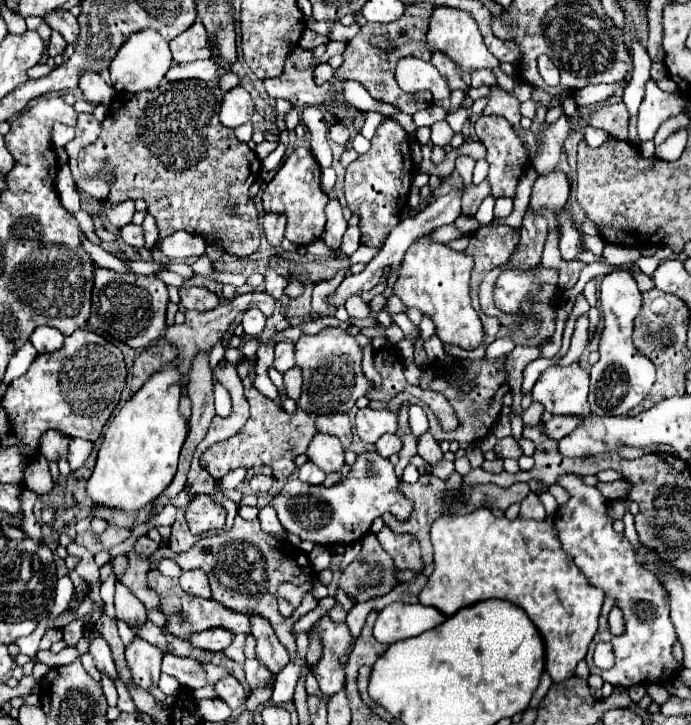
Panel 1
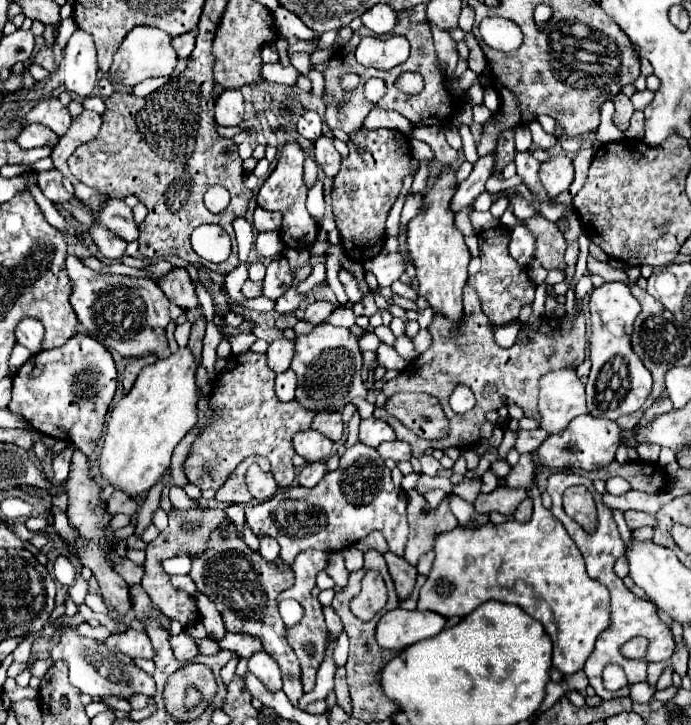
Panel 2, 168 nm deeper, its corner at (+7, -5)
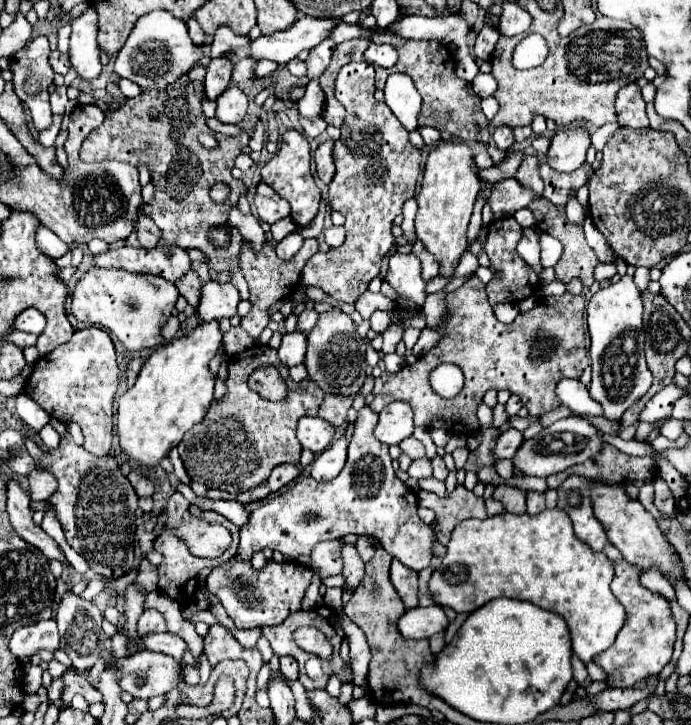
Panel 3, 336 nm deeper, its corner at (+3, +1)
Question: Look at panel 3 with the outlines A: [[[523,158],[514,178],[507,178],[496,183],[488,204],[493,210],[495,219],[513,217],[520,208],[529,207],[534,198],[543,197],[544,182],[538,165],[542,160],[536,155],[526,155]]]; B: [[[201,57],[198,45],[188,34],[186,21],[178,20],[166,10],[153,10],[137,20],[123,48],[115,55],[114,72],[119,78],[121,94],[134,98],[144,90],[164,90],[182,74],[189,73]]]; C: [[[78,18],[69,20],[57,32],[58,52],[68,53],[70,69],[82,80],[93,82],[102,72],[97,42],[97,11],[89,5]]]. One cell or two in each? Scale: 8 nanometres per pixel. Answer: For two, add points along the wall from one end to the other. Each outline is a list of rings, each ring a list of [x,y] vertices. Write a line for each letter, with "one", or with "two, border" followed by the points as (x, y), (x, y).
A: two, border (514, 178), (523, 186), (526, 186), (535, 197)
B: two, border (119, 79), (121, 77), (131, 79), (144, 89)
C: two, border (69, 21), (71, 33), (69, 35), (68, 52)

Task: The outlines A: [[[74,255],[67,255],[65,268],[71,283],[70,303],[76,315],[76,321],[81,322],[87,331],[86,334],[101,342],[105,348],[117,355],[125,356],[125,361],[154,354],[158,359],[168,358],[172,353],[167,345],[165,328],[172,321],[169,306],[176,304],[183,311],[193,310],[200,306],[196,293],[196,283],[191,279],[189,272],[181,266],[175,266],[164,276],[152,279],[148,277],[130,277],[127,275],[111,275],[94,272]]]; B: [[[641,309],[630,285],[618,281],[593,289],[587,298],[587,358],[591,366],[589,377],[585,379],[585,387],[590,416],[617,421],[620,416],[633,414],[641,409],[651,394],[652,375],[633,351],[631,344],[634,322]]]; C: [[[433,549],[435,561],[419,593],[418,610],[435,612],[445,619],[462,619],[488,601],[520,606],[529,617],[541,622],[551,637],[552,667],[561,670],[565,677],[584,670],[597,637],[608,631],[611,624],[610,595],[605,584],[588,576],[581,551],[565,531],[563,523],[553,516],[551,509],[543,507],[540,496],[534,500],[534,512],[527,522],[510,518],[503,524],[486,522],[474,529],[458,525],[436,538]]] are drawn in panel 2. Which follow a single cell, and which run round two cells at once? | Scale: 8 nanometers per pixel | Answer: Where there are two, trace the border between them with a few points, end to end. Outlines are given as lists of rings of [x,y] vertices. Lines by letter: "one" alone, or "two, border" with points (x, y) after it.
A: two, border (155, 279), (154, 281), (160, 290), (171, 302)
B: one
C: one

